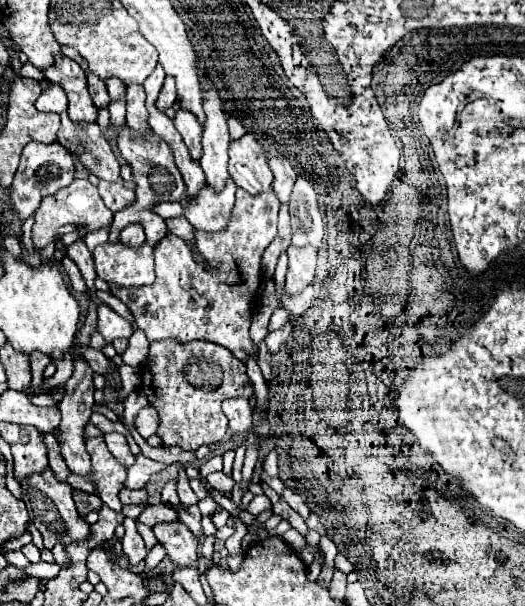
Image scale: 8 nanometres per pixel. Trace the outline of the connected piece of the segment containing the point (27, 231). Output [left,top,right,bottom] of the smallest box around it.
[21,215,34,253]

